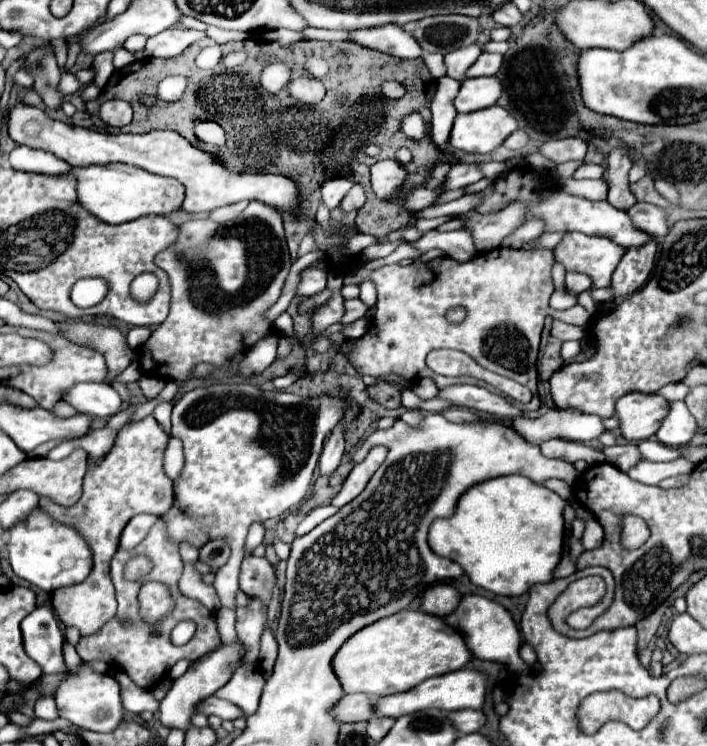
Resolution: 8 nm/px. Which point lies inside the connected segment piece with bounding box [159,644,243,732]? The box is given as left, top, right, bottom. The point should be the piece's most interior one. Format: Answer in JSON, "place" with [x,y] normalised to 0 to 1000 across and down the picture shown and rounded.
{"place":[293,903]}

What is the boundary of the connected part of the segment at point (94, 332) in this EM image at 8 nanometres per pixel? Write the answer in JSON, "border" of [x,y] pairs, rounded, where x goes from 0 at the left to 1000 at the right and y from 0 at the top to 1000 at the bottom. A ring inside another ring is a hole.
{"border":[[[98,432],[98,434],[83,434],[83,440],[92,442],[92,453],[98,453],[100,458],[109,458],[109,461],[117,461],[117,464],[126,464],[126,466],[134,466],[134,469],[143,469],[143,475],[149,477],[151,483],[151,493],[154,493],[154,501],[151,501],[150,512],[156,513],[163,509],[165,501],[174,499],[174,493],[180,493],[188,483],[191,483],[191,469],[185,469],[180,464],[180,456],[174,450],[171,442],[165,440],[149,440],[149,437],[134,437],[134,434],[120,434],[120,432]]]}

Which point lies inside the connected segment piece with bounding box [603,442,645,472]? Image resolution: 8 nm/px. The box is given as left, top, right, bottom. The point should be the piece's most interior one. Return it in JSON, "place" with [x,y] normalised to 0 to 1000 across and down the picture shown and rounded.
{"place":[883,613]}

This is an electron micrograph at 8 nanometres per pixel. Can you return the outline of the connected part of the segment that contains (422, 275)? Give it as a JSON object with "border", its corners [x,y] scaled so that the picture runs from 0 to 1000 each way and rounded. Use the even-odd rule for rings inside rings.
{"border":[[[700,332],[694,338],[680,338],[661,351],[646,351],[641,346],[612,346],[607,351],[584,351],[581,357],[542,357],[536,362],[506,359],[487,371],[485,381],[509,382],[513,375],[528,375],[533,383],[533,426],[528,437],[511,450],[496,466],[494,485],[505,499],[542,507],[550,501],[567,504],[573,509],[610,507],[621,523],[638,515],[661,515],[661,507],[632,507],[610,499],[601,491],[601,477],[612,466],[644,466],[661,472],[683,493],[723,507],[754,525],[748,542],[734,544],[740,552],[762,547],[760,531],[760,472],[762,450],[774,424],[808,436],[825,437],[836,429],[836,421],[815,408],[799,417],[777,410],[777,397],[782,391],[779,357],[782,335],[726,335]],[[641,410],[655,410],[661,424],[649,434],[632,429],[632,416]]]}

